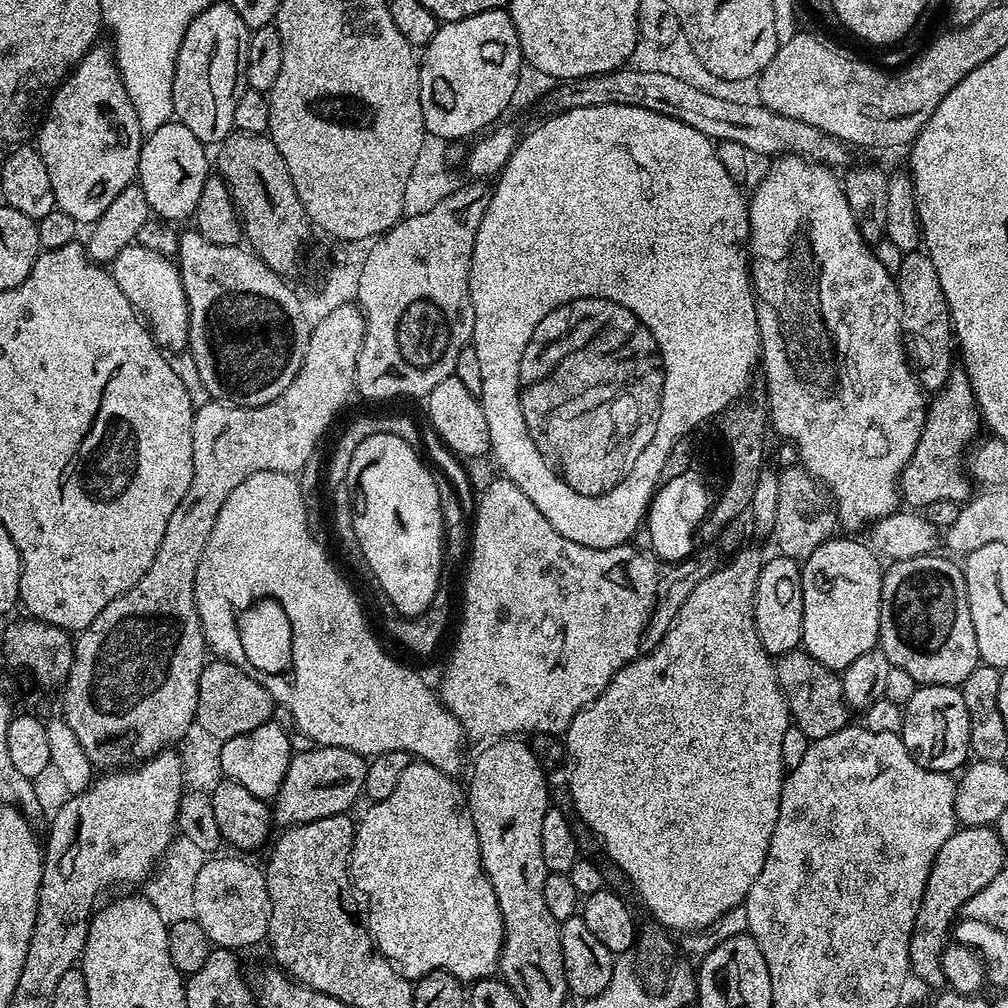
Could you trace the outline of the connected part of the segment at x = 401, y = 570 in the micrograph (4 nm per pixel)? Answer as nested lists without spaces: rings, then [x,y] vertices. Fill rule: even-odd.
[[[370,434],[358,445],[358,450],[354,450],[346,481],[347,487],[352,487],[350,503],[356,548],[364,555],[373,578],[380,583],[381,590],[400,611],[397,613],[401,617],[422,614],[422,610],[430,606],[434,594],[442,588],[440,563],[444,560],[444,512],[440,509],[440,488],[436,485],[433,469],[416,451],[413,445],[394,434]]]

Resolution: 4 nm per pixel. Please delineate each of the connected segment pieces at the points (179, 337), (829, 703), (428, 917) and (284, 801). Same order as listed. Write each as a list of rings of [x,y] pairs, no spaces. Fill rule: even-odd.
[[[133,242],[111,260],[110,271],[114,282],[118,282],[118,290],[126,294],[126,298],[146,321],[161,349],[169,353],[183,353],[188,347],[188,303],[179,267],[161,252]]]
[[[803,650],[787,652],[775,661],[775,666],[776,677],[784,692],[784,700],[788,703],[788,711],[794,717],[795,727],[801,728],[809,741],[826,738],[826,734],[849,727],[850,709],[844,702],[844,691],[837,673],[822,666],[822,662]]]
[[[409,762],[406,770],[402,770],[402,778],[398,778],[398,786],[390,793],[390,798],[382,798],[371,805],[372,809],[355,825],[356,836],[352,840],[352,859],[350,861],[350,879],[355,891],[368,899],[368,920],[366,927],[372,937],[373,944],[383,956],[396,965],[404,977],[417,981],[431,972],[449,972],[462,982],[487,980],[497,975],[500,967],[500,951],[504,941],[504,923],[498,906],[498,898],[494,894],[494,886],[484,873],[478,834],[474,830],[472,815],[468,809],[466,792],[463,787],[455,784],[453,777],[447,772],[438,770],[433,764]]]
[[[314,746],[305,752],[295,753],[288,764],[286,778],[282,778],[282,786],[274,797],[275,823],[295,826],[347,813],[348,807],[356,799],[361,799],[365,767],[365,757],[348,748]]]

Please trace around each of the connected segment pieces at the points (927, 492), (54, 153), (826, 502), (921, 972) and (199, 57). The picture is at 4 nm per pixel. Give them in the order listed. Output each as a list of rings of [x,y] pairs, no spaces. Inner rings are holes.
[[[953,367],[952,373],[944,379],[944,387],[939,388],[934,393],[930,403],[927,405],[924,429],[918,438],[918,446],[914,450],[910,462],[900,475],[900,495],[903,503],[909,509],[923,510],[932,502],[937,502],[938,499],[964,502],[973,495],[974,489],[972,489],[972,486],[974,487],[974,484],[966,471],[966,453],[969,451],[973,441],[981,435],[981,433],[979,434],[980,428],[982,432],[982,417],[980,408],[976,404],[976,395],[972,389],[970,378],[964,373],[963,367]]]
[[[94,46],[80,59],[79,64],[69,71],[64,77],[64,83],[52,93],[50,103],[46,109],[46,115],[43,117],[42,123],[38,129],[38,140],[40,136],[40,144],[38,143],[38,151],[42,162],[46,162],[46,170],[50,173],[50,186],[54,186],[54,198],[56,199],[56,207],[61,212],[70,214],[70,218],[74,218],[77,225],[91,226],[96,223],[98,218],[102,218],[102,214],[106,210],[106,206],[110,206],[110,202],[114,202],[114,198],[118,198],[118,194],[122,194],[122,190],[126,190],[129,184],[137,179],[140,171],[140,145],[142,143],[142,133],[138,126],[138,114],[134,114],[134,106],[130,106],[130,94],[126,94],[126,86],[120,77],[120,71],[116,68],[116,57],[111,47]]]
[[[803,467],[783,469],[778,475],[778,518],[774,518],[772,536],[781,553],[794,561],[807,560],[822,542],[833,539],[838,528],[838,517],[833,501],[819,480],[814,479]]]
[[[961,827],[946,840],[946,846],[938,850],[938,858],[932,864],[930,878],[910,938],[910,972],[924,984],[940,990],[945,987],[942,962],[936,948],[936,936],[948,936],[958,913],[968,899],[988,886],[1006,866],[1006,850],[1000,842],[995,827]]]
[[[212,3],[190,22],[174,66],[173,117],[206,146],[219,146],[234,130],[234,106],[244,92],[250,29],[231,3]]]

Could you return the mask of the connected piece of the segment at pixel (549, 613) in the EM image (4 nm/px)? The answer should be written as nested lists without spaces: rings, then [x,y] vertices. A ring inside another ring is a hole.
[[[495,478],[490,482],[485,490],[479,493],[478,499],[474,504],[474,513],[476,512],[476,525],[472,528],[472,553],[468,556],[468,573],[464,576],[464,609],[458,612],[458,620],[460,616],[460,629],[456,632],[456,641],[452,644],[452,653],[448,656],[448,665],[444,668],[444,677],[440,680],[440,688],[438,687],[438,695],[440,703],[447,708],[448,712],[458,718],[458,722],[464,727],[465,737],[469,741],[484,740],[489,738],[512,738],[517,734],[524,734],[520,732],[545,732],[548,736],[556,736],[559,734],[567,733],[570,722],[586,707],[590,702],[594,702],[602,694],[602,690],[606,690],[606,686],[614,678],[614,674],[618,674],[618,670],[622,670],[622,666],[626,666],[632,660],[637,658],[643,653],[656,647],[656,643],[663,638],[664,633],[668,631],[669,624],[676,619],[677,612],[680,611],[681,606],[684,604],[686,597],[694,590],[694,586],[698,586],[698,582],[702,582],[702,578],[706,578],[711,572],[717,571],[718,559],[712,552],[704,552],[697,560],[695,558],[687,558],[681,560],[680,563],[668,563],[662,559],[657,559],[656,556],[649,554],[647,551],[639,552],[636,548],[631,548],[631,543],[625,542],[614,546],[613,548],[591,548],[590,546],[582,546],[578,542],[574,542],[570,538],[566,538],[562,534],[558,534],[558,530],[554,530],[554,526],[550,526],[550,522],[546,522],[546,514],[542,514],[542,510],[538,510],[538,506],[534,506],[534,502],[530,502],[530,498],[526,498],[526,494],[522,494],[522,490],[518,490],[518,486],[510,479]]]

